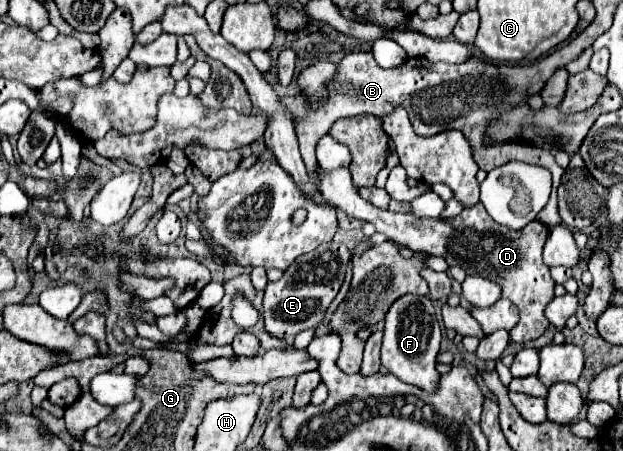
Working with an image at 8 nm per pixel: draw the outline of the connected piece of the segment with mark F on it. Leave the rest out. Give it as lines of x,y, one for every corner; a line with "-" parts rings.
405,294
397,298
385,314
381,364
407,384
415,384
427,392
435,390
439,382
439,372
435,370
435,360
439,354
441,330
435,316
435,308
429,296

